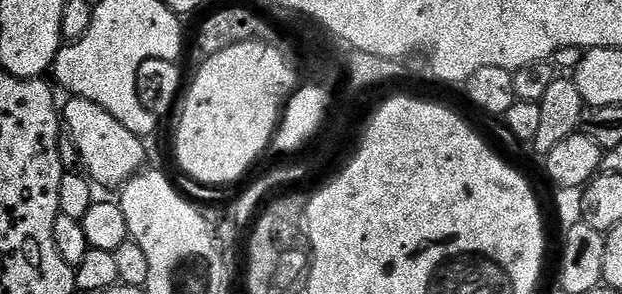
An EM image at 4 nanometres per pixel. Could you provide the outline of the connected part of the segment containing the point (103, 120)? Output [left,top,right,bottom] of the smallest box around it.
[61,96,147,187]

